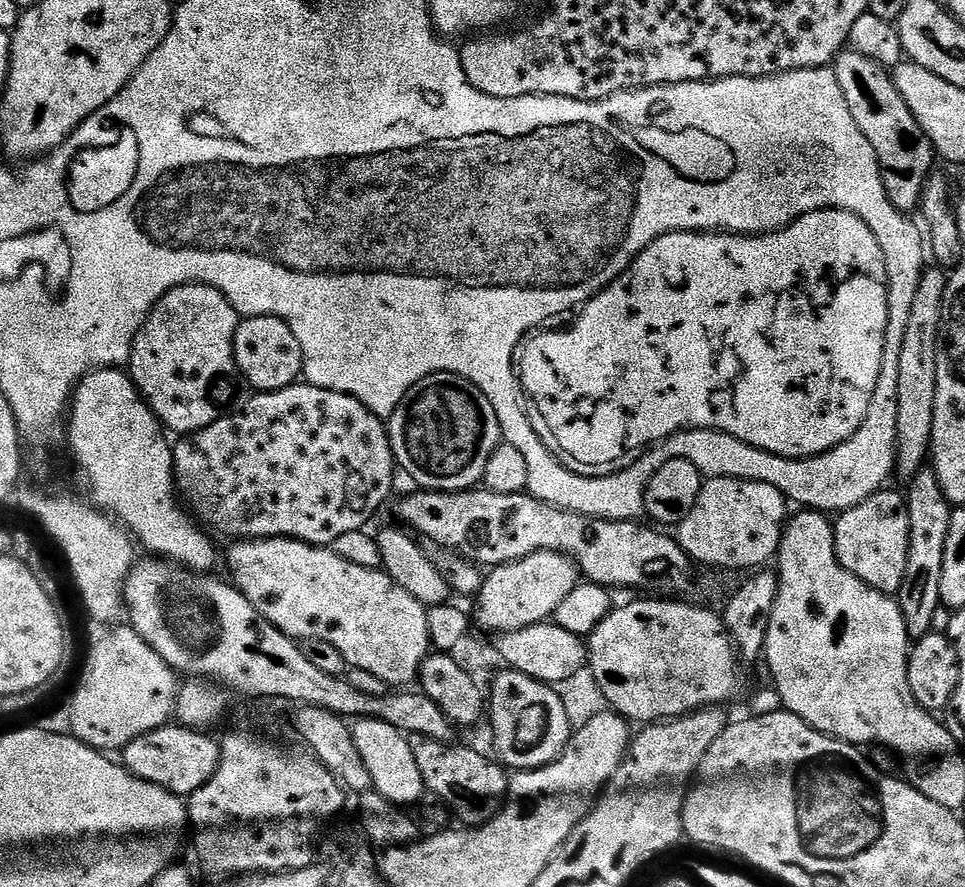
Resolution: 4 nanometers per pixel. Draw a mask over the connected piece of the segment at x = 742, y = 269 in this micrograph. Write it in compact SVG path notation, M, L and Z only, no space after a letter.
M830 208L819 212L811 212L798 218L793 224L781 228L778 232L763 236L741 236L739 234L669 234L660 236L646 250L642 250L635 258L635 269L630 274L618 276L608 290L602 290L596 296L596 304L584 312L584 320L580 324L570 324L569 336L540 336L533 344L528 344L528 352L524 356L524 384L528 384L528 392L536 396L540 411L546 413L546 427L552 424L552 432L556 432L556 440L570 453L570 459L586 468L602 468L606 464L616 464L622 457L639 453L649 446L655 446L675 432L687 432L689 428L709 428L712 432L724 432L728 436L738 438L758 450L766 450L775 456L785 456L788 460L806 460L810 456L820 456L846 442L862 426L866 414L870 410L870 398L874 394L874 386L878 386L878 374L882 370L882 354L886 342L886 322L888 321L888 264L882 254L882 246L878 246L878 238L853 214L843 212L841 208Z

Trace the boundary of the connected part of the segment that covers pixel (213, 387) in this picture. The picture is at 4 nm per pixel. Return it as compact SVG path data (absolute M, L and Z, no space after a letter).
M183 284L177 288L171 288L154 307L148 320L140 328L140 333L136 335L136 340L132 343L132 359L130 361L130 375L140 395L143 396L148 407L160 419L161 424L169 433L191 434L210 426L214 422L221 420L223 416L231 416L233 412L241 407L246 396L246 385L236 371L236 360L234 358L234 334L238 323L238 314L232 308L228 299L220 293L217 288L211 288L208 284Z

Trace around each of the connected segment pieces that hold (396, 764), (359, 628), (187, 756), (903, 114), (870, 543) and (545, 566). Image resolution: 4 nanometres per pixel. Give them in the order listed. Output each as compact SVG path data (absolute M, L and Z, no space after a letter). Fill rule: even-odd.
M357 719L351 725L351 730L352 740L358 746L358 754L362 754L362 762L366 762L366 770L370 770L373 789L378 794L382 794L382 798L395 804L419 805L424 799L426 789L422 770L418 770L418 762L414 762L414 750L410 746L408 736L394 726L390 726L390 722L381 720Z
M251 538L241 539L228 552L228 568L232 571L230 580L235 587L247 600L249 600L261 617L271 627L282 630L291 636L293 640L299 642L301 640L321 640L322 642L330 642L330 646L334 646L334 650L338 650L342 654L342 658L347 662L349 669L357 668L358 670L366 670L370 674L374 674L374 678L382 678L382 682L389 686L408 686L408 684L417 679L420 675L420 667L423 666L424 660L430 654L430 637L428 635L428 608L417 602L410 594L406 594L406 590L402 590L402 586L398 586L388 577L387 572L374 568L363 568L362 566L354 566L354 562L346 562L346 558L338 558L338 554L333 552L331 547L317 546L315 544L304 544L301 540L285 540L277 538L275 540L253 540Z
M187 726L172 727L155 728L134 738L134 742L122 750L122 763L130 774L162 786L176 796L187 798L194 794L194 790L198 790L198 786L210 782L214 770L218 770L220 746L203 731Z
M845 50L836 57L834 71L838 86L842 86L842 95L846 97L846 106L850 106L854 122L858 122L858 130L862 130L870 146L874 146L876 163L882 173L882 187L890 198L893 209L897 213L915 213L920 206L922 190L934 171L930 138L922 130L922 126L918 126L918 118L910 114L906 98L898 94L898 86L894 86L889 69L862 54Z
M881 490L858 506L839 513L834 520L834 546L838 562L850 574L862 578L871 588L889 594L899 593L910 550L908 501L896 492Z
M535 552L521 560L515 560L509 564L498 564L491 569L492 572L483 577L479 592L474 597L476 603L476 616L484 628L496 628L495 630L515 630L517 628L529 628L535 624L543 624L555 617L558 605L574 590L576 584L581 583L582 573L576 567L575 562L569 556L563 556L560 552Z

